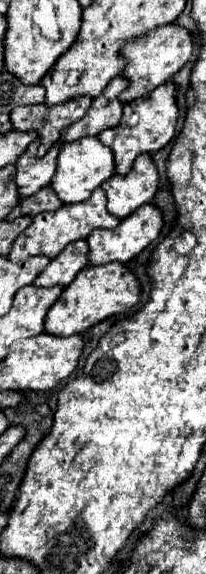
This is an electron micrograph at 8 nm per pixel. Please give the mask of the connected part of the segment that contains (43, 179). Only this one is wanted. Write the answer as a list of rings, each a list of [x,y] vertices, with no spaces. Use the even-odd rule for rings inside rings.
[[[38,139],[30,143],[30,147],[18,157],[16,161],[16,187],[18,187],[18,195],[20,199],[30,197],[32,193],[40,191],[42,187],[46,187],[56,171],[56,157],[60,153],[62,141],[58,141],[42,159],[36,157],[36,149],[38,149]]]

